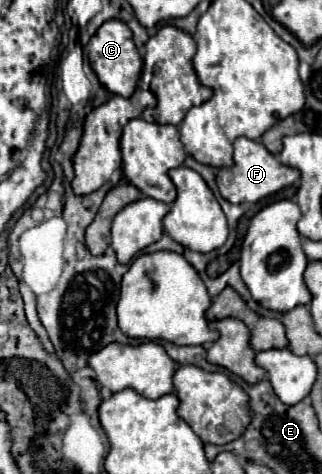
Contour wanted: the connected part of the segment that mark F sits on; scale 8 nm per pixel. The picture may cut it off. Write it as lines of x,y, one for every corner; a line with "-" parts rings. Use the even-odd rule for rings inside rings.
238,137
234,141
234,165
220,169
216,175
216,183
218,183
220,195
226,201
230,201
230,203
256,203
268,195
280,191
282,187
292,185
298,177
300,177
300,173
296,169
282,165
278,161
278,157
272,155
262,143
246,139
246,137

